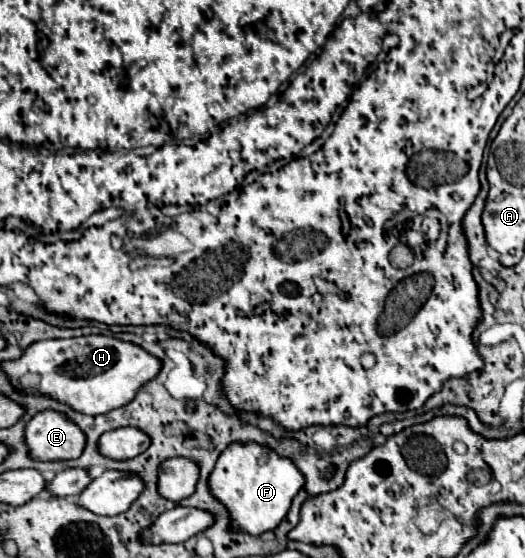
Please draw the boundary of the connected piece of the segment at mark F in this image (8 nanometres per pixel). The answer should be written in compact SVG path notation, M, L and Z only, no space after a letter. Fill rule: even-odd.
M232 442L218 458L210 476L210 490L228 506L234 528L254 536L274 530L282 522L294 496L304 488L304 484L306 478L294 460L284 458L276 450L256 442Z

